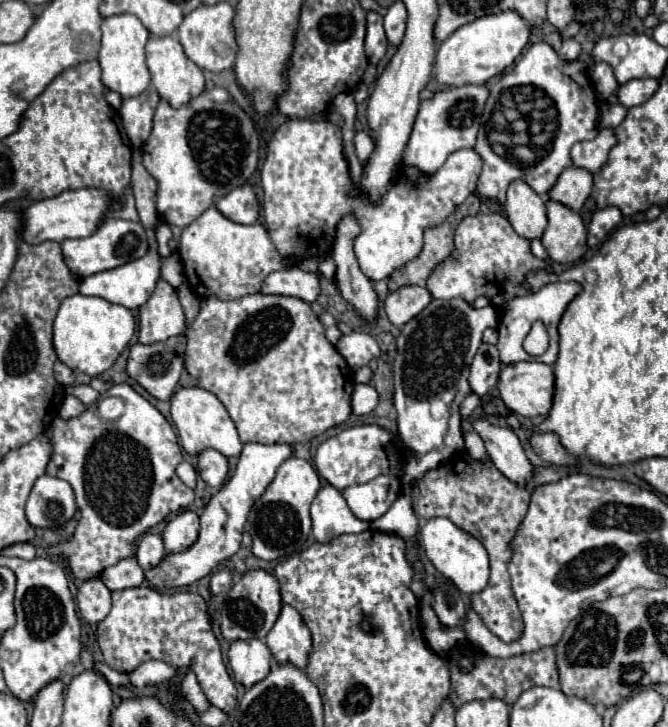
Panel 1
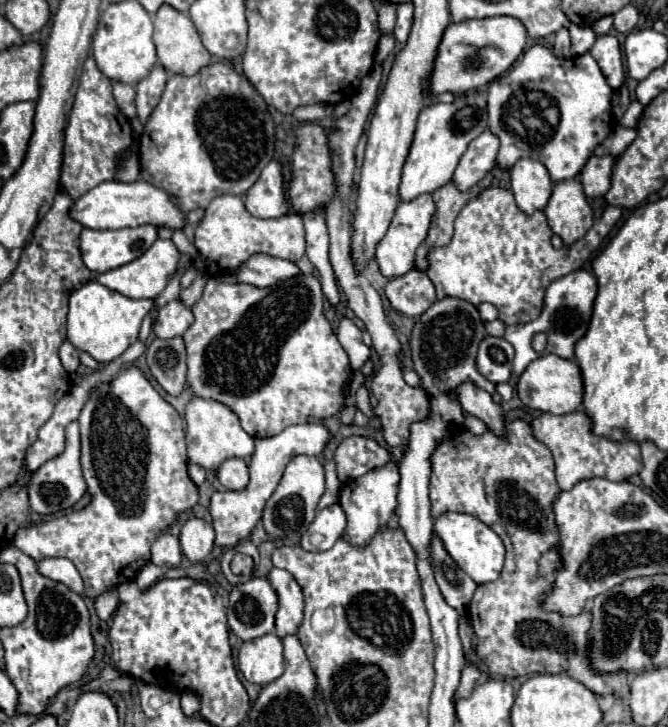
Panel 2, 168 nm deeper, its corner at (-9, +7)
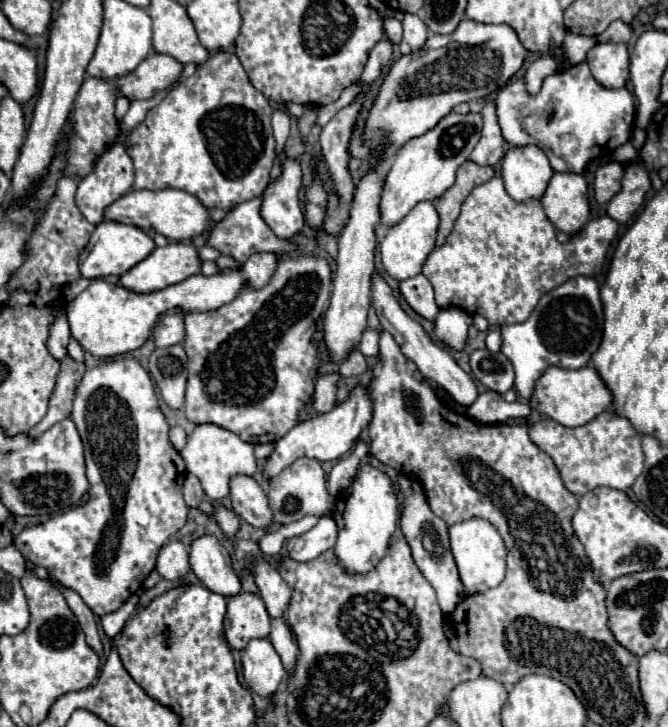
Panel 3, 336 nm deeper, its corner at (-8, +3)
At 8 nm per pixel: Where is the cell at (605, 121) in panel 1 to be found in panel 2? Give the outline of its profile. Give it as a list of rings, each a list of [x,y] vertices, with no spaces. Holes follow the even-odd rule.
[[[633,100],[633,102],[629,104],[629,108],[627,108],[627,112],[625,112],[621,124],[623,124],[623,126],[629,126],[629,128],[635,128],[635,126],[637,126],[637,120],[639,120],[639,116],[641,116],[641,112],[643,112],[643,104],[637,102],[637,100]]]

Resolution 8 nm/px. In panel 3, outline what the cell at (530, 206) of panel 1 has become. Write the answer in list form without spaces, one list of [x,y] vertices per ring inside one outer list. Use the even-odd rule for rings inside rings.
[[[512,146],[502,158],[502,178],[506,192],[514,200],[542,198],[554,170],[538,146]]]

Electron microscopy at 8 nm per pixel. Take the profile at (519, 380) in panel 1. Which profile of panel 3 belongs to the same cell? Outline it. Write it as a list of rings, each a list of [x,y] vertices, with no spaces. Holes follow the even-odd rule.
[[[552,366],[544,372],[540,382],[536,382],[536,392],[530,398],[530,406],[540,412],[550,416],[552,420],[560,422],[562,426],[574,428],[574,426],[584,426],[590,420],[594,420],[600,412],[612,406],[612,392],[600,378],[594,366],[586,366],[580,370],[560,370],[558,366]]]

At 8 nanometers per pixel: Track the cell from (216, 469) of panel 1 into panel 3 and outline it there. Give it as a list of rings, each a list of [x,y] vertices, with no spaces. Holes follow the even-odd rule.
[[[250,476],[232,478],[230,500],[234,512],[254,528],[268,528],[274,522],[268,496]]]

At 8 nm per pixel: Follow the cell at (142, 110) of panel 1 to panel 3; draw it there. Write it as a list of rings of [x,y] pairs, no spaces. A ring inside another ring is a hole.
[[[160,52],[148,54],[132,72],[116,78],[116,88],[128,100],[148,100],[178,82],[184,64]]]

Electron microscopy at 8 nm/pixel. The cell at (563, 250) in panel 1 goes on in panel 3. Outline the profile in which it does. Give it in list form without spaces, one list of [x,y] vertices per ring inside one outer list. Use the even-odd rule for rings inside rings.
[[[554,172],[540,202],[548,220],[566,234],[578,232],[588,222],[588,184],[580,174]]]

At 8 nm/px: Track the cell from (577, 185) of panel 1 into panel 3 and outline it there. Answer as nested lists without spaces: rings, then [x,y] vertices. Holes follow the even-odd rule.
[[[610,162],[600,166],[596,170],[596,180],[594,180],[596,202],[608,204],[620,192],[622,178],[624,178],[624,166],[620,162]]]

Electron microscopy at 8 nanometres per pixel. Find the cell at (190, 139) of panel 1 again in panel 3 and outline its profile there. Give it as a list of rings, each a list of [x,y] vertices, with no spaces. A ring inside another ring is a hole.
[[[224,50],[214,52],[190,78],[174,86],[158,106],[148,110],[146,118],[136,128],[118,134],[116,142],[126,146],[126,152],[134,162],[132,190],[176,188],[196,194],[208,208],[224,210],[260,196],[268,186],[270,168],[276,156],[270,116],[270,100],[252,86],[238,56]]]

